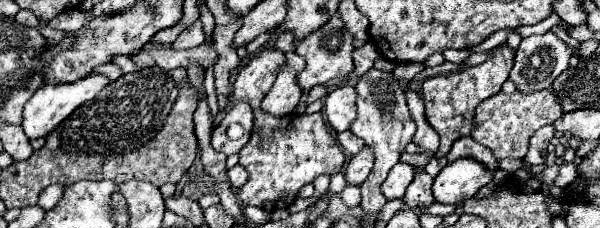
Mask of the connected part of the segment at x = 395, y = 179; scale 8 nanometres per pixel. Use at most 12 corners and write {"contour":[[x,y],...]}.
{"contour":[[396,164],[382,184],[388,200],[402,198],[414,166]]}

